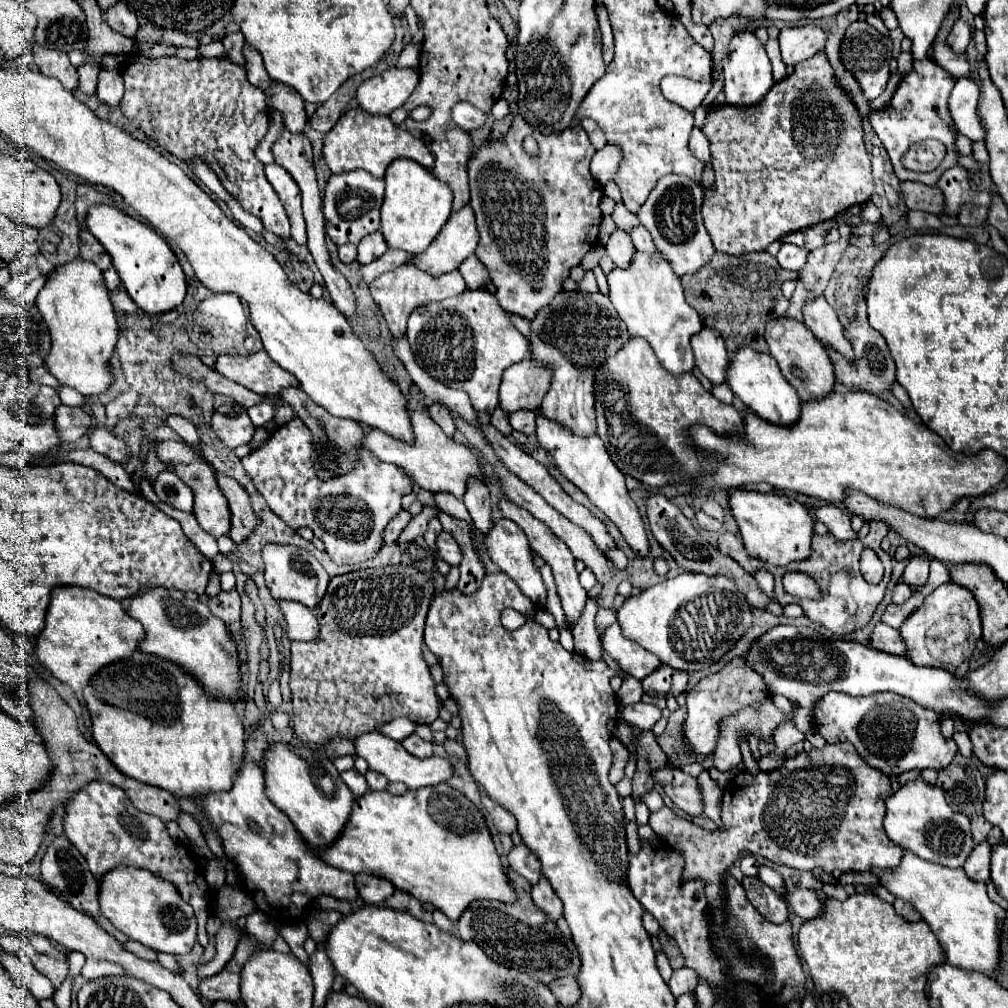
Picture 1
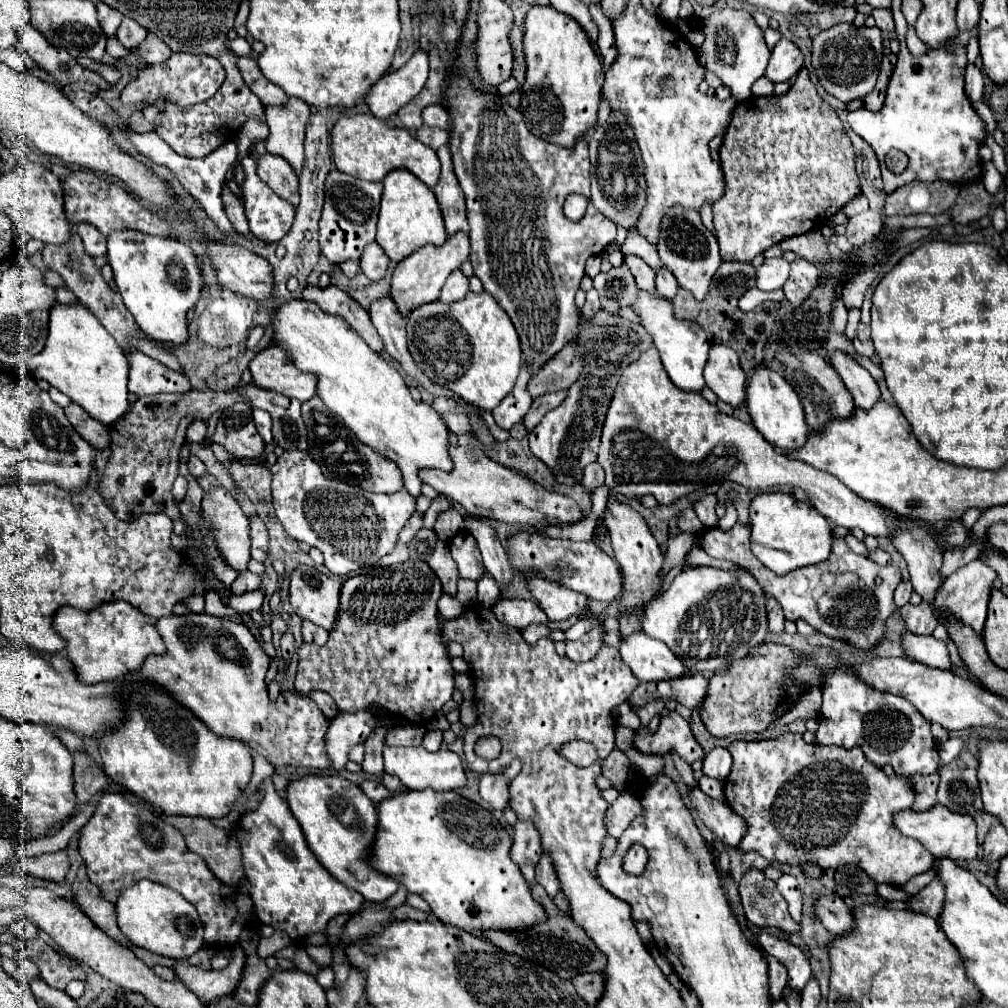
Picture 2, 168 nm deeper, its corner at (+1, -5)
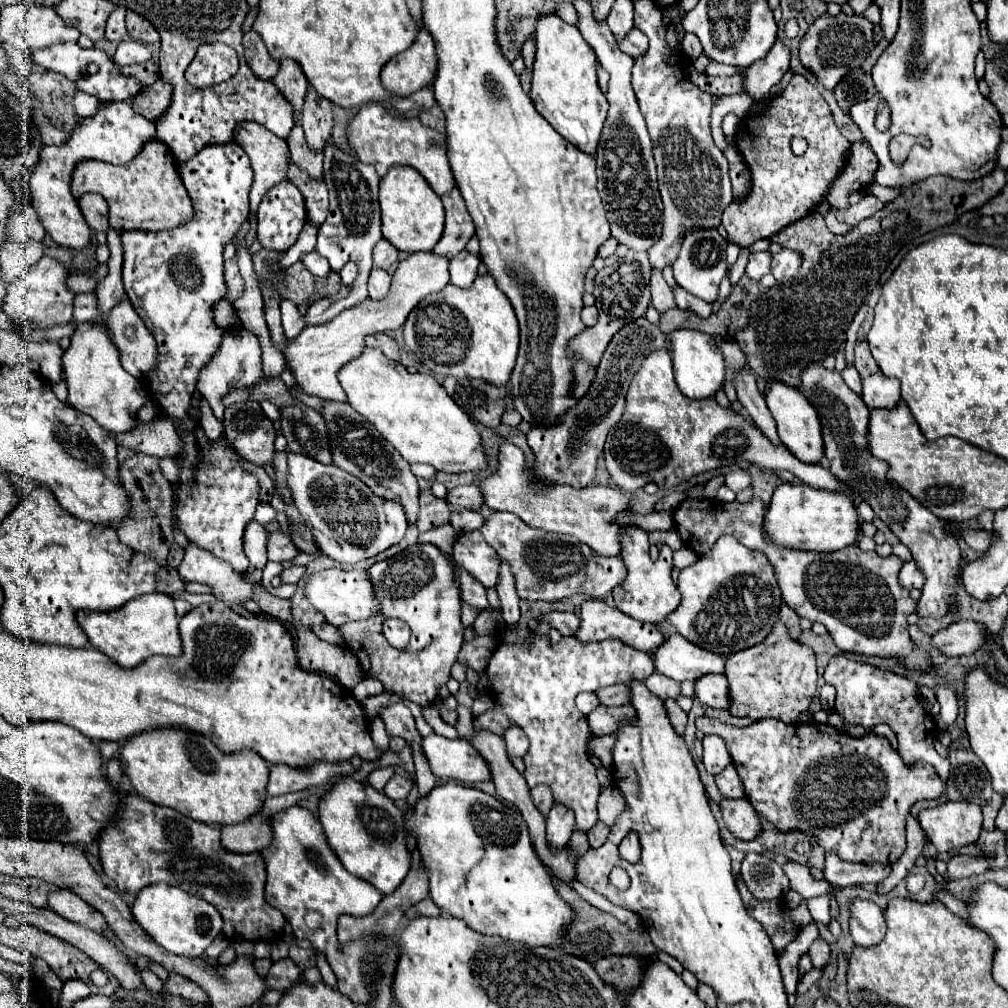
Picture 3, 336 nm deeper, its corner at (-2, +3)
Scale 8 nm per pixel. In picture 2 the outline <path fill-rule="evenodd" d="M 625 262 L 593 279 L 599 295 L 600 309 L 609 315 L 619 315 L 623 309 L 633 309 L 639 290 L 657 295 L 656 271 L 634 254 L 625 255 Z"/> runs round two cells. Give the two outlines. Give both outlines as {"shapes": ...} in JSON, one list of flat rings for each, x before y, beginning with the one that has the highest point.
{"shapes":[[[634,254,625,255,625,264,630,267,632,275,637,283,639,290,643,293,657,295,655,283,656,271,648,266,645,260]],[[625,262,617,268,612,267,609,272,596,275,593,288,598,292,600,309,609,315,619,315,619,311,633,309,637,303,639,288]]]}

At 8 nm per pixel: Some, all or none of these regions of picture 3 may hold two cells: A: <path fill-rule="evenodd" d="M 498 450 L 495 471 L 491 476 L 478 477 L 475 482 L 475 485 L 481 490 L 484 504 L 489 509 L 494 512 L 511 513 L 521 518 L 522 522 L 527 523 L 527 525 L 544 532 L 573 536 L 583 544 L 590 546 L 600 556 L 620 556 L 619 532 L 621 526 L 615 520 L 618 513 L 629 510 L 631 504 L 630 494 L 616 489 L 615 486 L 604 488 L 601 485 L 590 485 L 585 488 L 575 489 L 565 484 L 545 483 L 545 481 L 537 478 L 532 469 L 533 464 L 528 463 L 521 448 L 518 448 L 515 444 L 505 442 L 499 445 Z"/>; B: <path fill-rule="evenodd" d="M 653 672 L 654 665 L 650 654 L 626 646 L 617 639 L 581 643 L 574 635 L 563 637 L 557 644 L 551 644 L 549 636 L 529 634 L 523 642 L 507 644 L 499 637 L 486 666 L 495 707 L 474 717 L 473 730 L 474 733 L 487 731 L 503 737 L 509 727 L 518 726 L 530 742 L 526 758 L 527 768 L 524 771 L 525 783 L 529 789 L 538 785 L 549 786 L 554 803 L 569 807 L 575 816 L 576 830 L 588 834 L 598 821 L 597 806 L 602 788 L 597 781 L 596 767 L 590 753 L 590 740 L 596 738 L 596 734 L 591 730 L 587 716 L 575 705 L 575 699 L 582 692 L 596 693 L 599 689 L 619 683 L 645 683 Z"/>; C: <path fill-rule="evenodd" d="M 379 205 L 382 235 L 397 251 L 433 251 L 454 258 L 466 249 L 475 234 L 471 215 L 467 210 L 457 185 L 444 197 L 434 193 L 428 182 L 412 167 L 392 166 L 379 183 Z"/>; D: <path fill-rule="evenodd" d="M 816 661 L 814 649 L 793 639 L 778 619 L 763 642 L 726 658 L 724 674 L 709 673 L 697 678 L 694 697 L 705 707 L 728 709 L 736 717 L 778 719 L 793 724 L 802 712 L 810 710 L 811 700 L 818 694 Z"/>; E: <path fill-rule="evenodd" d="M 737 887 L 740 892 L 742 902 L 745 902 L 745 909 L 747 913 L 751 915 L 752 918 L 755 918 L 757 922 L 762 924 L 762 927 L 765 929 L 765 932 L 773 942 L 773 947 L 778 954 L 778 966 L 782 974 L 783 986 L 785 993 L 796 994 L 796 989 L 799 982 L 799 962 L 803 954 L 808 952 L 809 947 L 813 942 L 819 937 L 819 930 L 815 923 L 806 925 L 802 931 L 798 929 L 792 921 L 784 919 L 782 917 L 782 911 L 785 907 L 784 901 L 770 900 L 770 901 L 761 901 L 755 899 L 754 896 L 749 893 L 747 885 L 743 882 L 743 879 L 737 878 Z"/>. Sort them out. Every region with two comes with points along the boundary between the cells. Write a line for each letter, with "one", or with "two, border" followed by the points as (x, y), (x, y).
A: one
B: one
C: two, border (441, 197), (443, 231), (433, 246), (433, 250)
D: two, border (724, 674), (728, 689), (728, 708)
E: two, border (801, 933), (789, 943), (779, 955)

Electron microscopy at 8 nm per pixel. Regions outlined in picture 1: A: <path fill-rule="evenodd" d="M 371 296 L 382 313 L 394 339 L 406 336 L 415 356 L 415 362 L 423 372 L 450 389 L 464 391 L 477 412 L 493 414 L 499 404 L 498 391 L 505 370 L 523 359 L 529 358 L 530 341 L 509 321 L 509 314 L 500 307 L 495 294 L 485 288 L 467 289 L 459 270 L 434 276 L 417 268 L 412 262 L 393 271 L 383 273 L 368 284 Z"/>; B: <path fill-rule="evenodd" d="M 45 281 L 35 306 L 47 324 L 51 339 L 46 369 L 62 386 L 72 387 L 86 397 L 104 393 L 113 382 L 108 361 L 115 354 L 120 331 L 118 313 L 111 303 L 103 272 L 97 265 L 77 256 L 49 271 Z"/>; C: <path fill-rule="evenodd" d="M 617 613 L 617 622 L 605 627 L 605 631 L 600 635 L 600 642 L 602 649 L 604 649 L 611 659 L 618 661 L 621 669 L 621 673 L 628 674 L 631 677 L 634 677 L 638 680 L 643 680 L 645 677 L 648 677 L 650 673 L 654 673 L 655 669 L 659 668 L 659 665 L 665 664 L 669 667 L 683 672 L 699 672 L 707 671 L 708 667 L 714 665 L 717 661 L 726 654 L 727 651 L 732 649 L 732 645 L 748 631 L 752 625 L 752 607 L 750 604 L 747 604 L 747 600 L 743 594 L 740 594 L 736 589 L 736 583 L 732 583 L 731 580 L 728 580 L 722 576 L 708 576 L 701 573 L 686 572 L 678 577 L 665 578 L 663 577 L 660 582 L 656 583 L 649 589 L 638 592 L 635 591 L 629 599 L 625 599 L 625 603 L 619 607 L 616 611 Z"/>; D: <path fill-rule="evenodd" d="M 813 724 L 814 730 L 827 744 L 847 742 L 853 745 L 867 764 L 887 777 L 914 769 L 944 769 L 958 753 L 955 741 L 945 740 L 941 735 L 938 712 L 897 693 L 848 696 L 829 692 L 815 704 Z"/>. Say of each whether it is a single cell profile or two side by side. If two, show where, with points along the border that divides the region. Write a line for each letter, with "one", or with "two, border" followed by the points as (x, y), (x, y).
A: two, border (467, 289), (454, 296), (431, 301), (415, 308), (408, 316), (405, 327), (406, 335)
B: one
C: two, border (617, 621), (625, 637), (652, 652), (662, 663)
D: one

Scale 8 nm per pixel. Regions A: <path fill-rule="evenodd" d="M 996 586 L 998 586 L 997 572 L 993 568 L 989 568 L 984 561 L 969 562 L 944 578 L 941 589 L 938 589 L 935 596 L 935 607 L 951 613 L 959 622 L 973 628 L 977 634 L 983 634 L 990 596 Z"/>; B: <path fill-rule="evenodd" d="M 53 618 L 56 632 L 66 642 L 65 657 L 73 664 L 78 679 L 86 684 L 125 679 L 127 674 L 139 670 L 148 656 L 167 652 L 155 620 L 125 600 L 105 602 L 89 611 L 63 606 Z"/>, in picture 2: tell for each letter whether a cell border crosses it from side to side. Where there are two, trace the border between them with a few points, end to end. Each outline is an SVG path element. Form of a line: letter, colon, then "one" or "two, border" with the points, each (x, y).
A: one
B: one

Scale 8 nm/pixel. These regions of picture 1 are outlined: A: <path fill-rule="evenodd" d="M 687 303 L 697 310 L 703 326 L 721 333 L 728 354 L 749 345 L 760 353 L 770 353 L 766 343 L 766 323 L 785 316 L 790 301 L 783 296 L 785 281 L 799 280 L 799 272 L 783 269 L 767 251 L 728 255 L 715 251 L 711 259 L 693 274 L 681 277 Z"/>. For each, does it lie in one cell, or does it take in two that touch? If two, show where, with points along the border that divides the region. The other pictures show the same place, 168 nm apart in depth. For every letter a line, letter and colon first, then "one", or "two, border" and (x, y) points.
A: one

